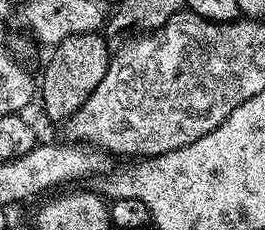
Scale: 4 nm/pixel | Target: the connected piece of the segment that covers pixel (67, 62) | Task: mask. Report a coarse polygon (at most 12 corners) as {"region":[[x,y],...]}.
{"region":[[101,33],[51,49],[38,86],[63,122],[101,82],[110,59]]}

